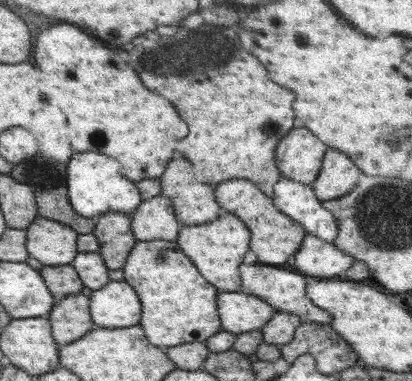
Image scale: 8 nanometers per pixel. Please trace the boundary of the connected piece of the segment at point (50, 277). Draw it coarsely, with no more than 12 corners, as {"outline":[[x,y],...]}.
{"outline":[[70,265],[43,266],[45,282],[59,302],[84,288]]}

